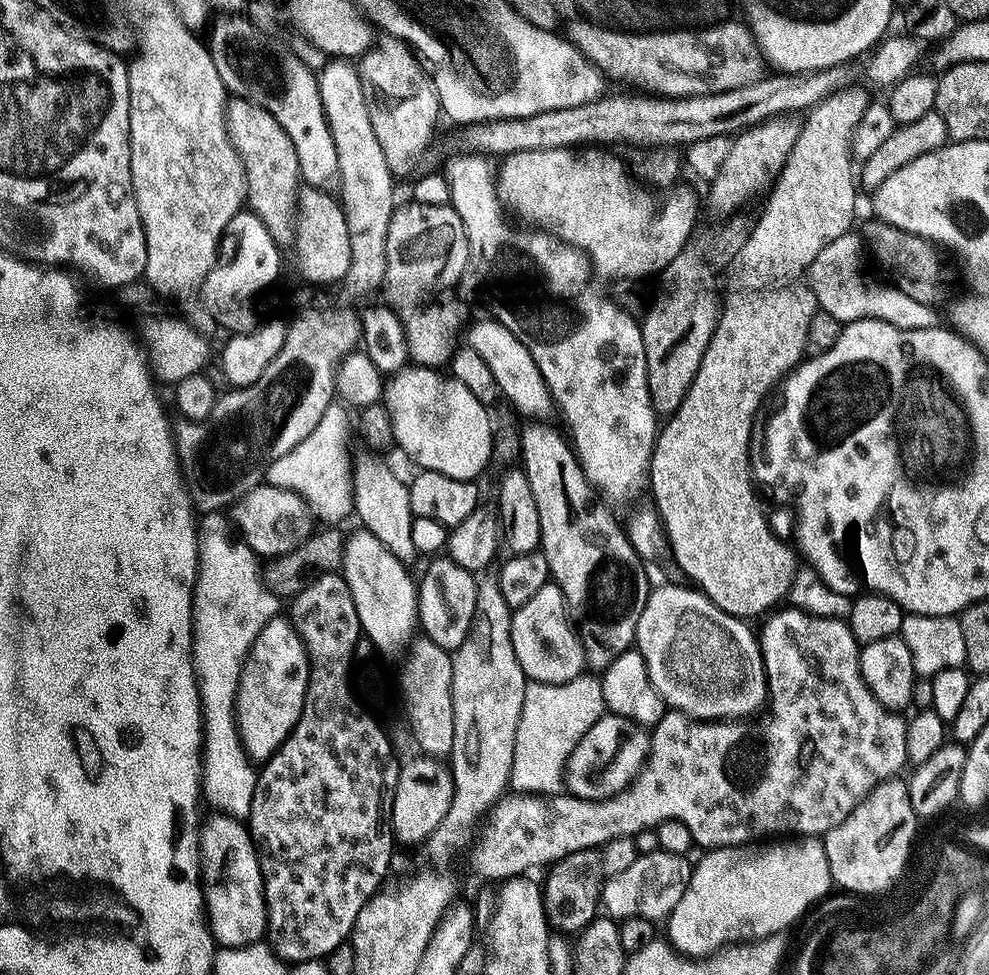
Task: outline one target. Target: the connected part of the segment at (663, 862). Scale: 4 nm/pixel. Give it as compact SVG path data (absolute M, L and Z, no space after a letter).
M648 852L640 856L629 868L621 870L617 876L609 875L604 882L602 908L607 915L625 922L631 916L640 920L667 921L687 890L690 864L672 852Z

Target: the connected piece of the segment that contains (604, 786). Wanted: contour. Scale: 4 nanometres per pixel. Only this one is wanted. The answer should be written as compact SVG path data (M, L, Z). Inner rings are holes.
M605 714L582 734L574 750L568 755L568 763L562 775L568 783L567 791L583 800L609 800L631 784L644 761L648 759L650 732L643 724L613 714Z

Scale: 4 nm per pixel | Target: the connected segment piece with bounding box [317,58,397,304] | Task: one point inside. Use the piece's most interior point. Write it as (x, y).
(366, 189)

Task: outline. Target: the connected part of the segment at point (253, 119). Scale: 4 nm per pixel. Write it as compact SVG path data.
M233 95L225 110L228 137L246 170L248 186L247 207L255 212L258 218L270 230L274 242L281 249L293 247L296 239L296 202L302 187L298 154L294 150L294 142L286 130L262 106L253 100Z

